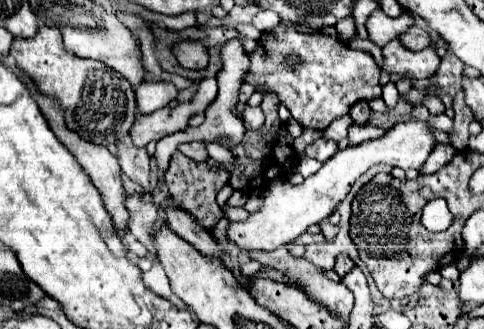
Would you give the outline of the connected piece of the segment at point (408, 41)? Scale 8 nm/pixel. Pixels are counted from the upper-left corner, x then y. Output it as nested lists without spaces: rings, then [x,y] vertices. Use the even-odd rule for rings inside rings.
[[[411,26],[411,28],[407,28],[403,34],[399,34],[399,40],[405,44],[405,48],[409,48],[409,50],[423,50],[423,48],[427,48],[429,44],[431,44],[431,40],[429,40],[429,34],[425,32],[425,30],[421,30],[421,28],[417,28],[417,26]]]

